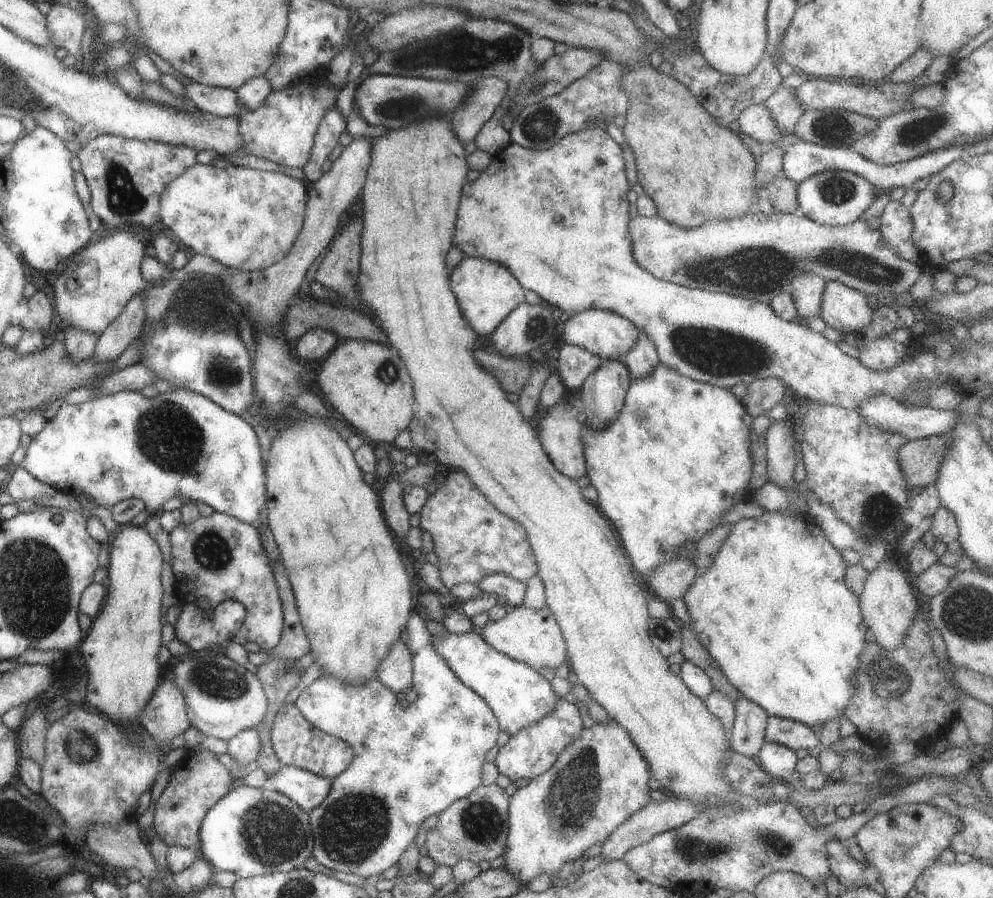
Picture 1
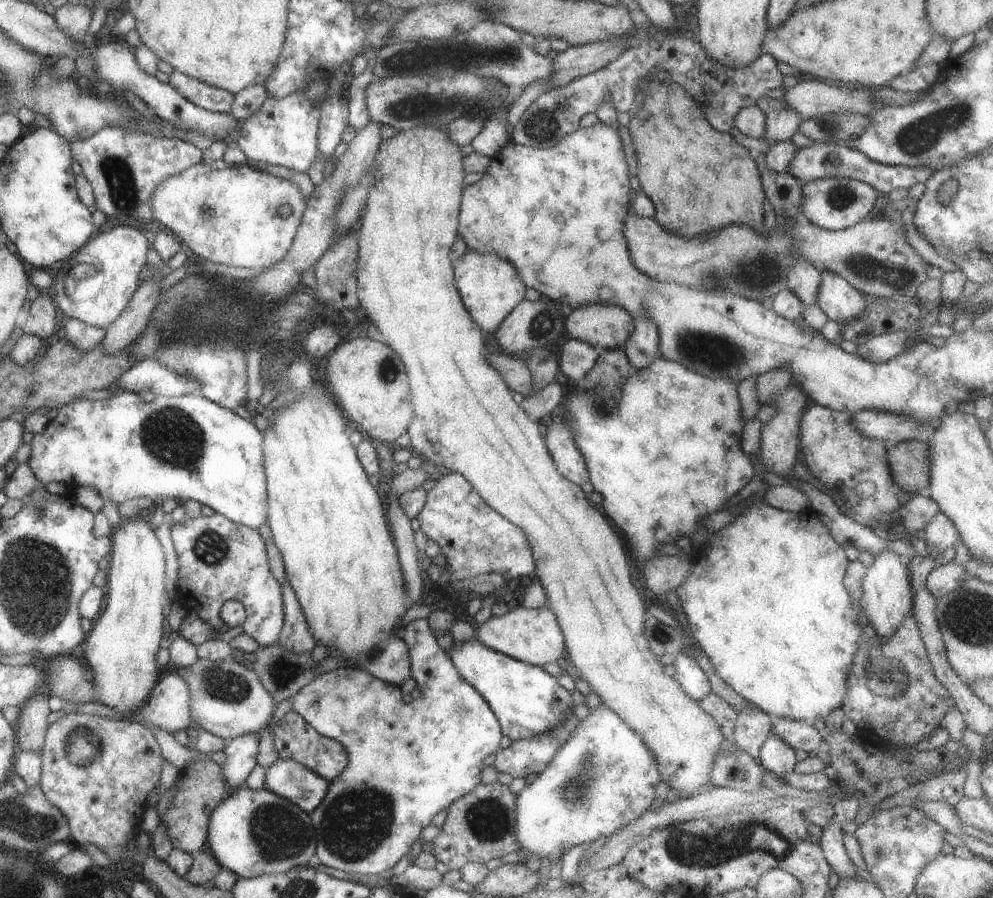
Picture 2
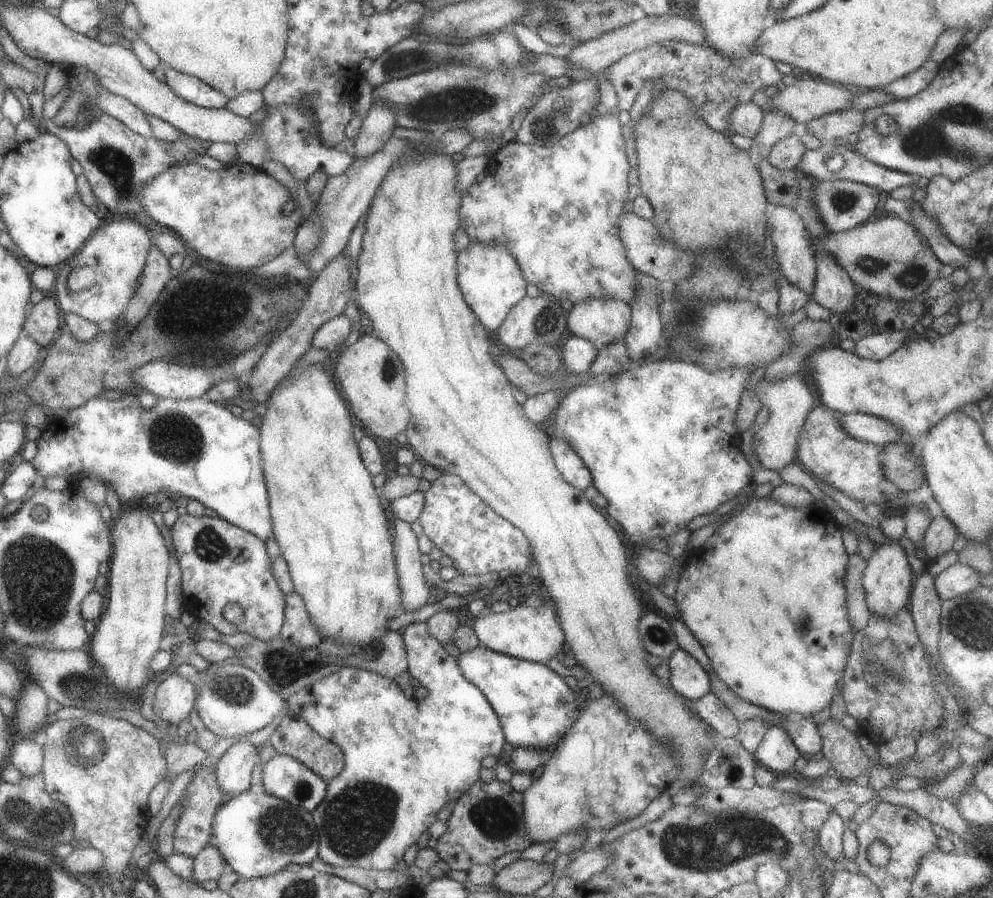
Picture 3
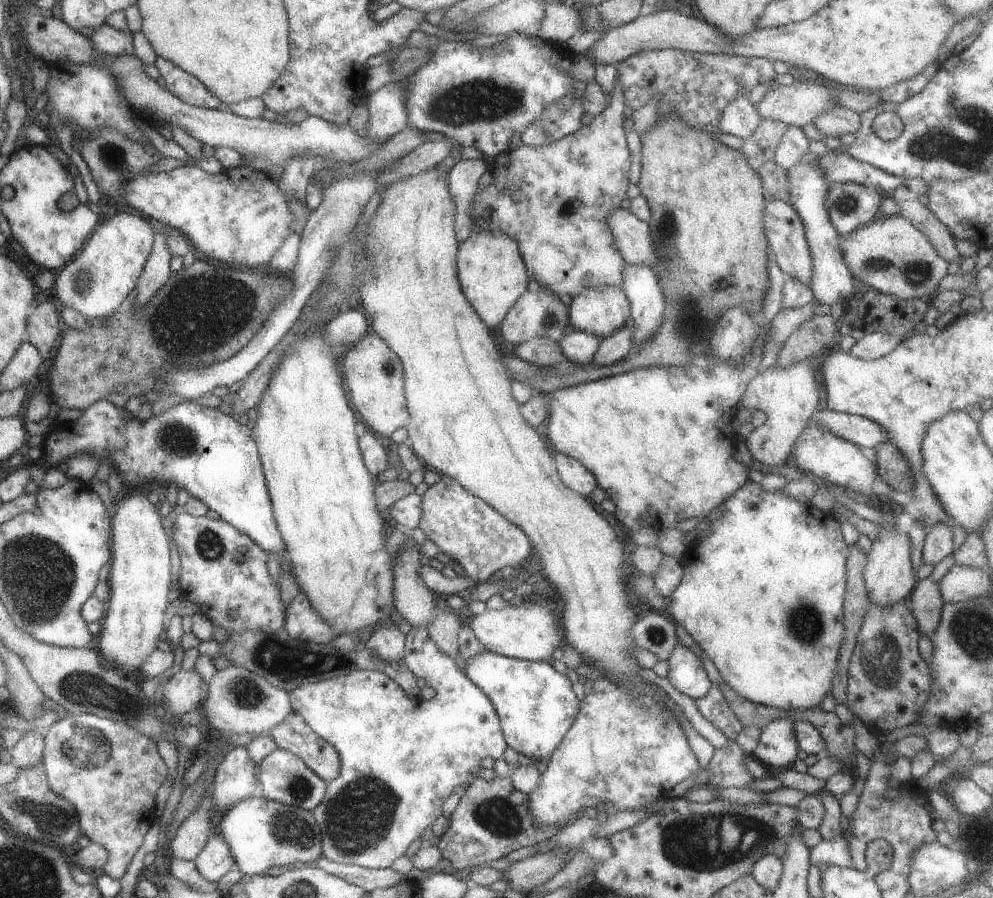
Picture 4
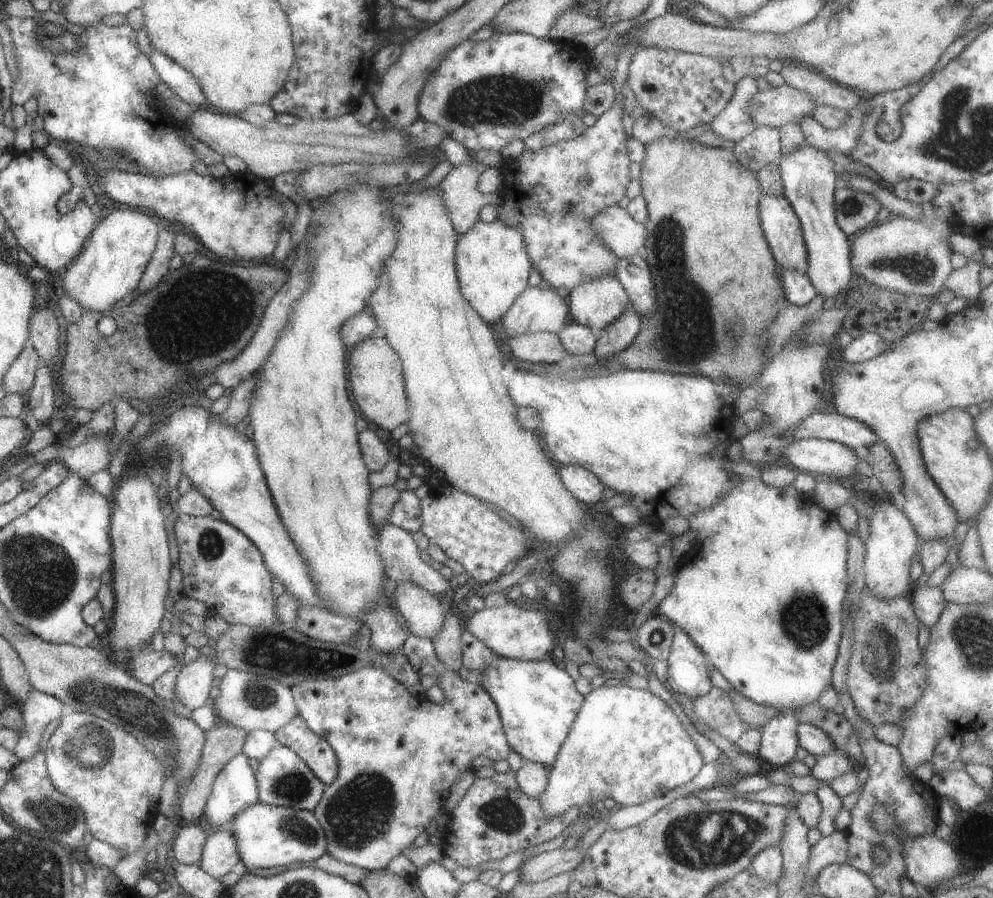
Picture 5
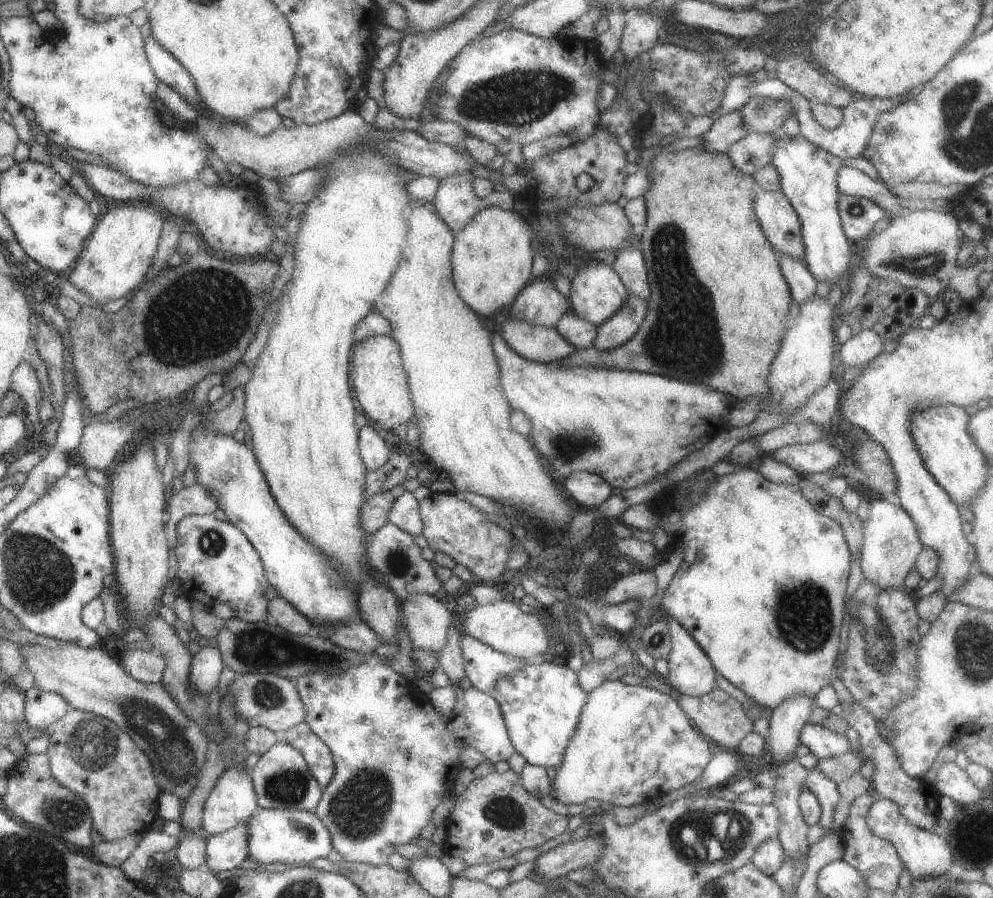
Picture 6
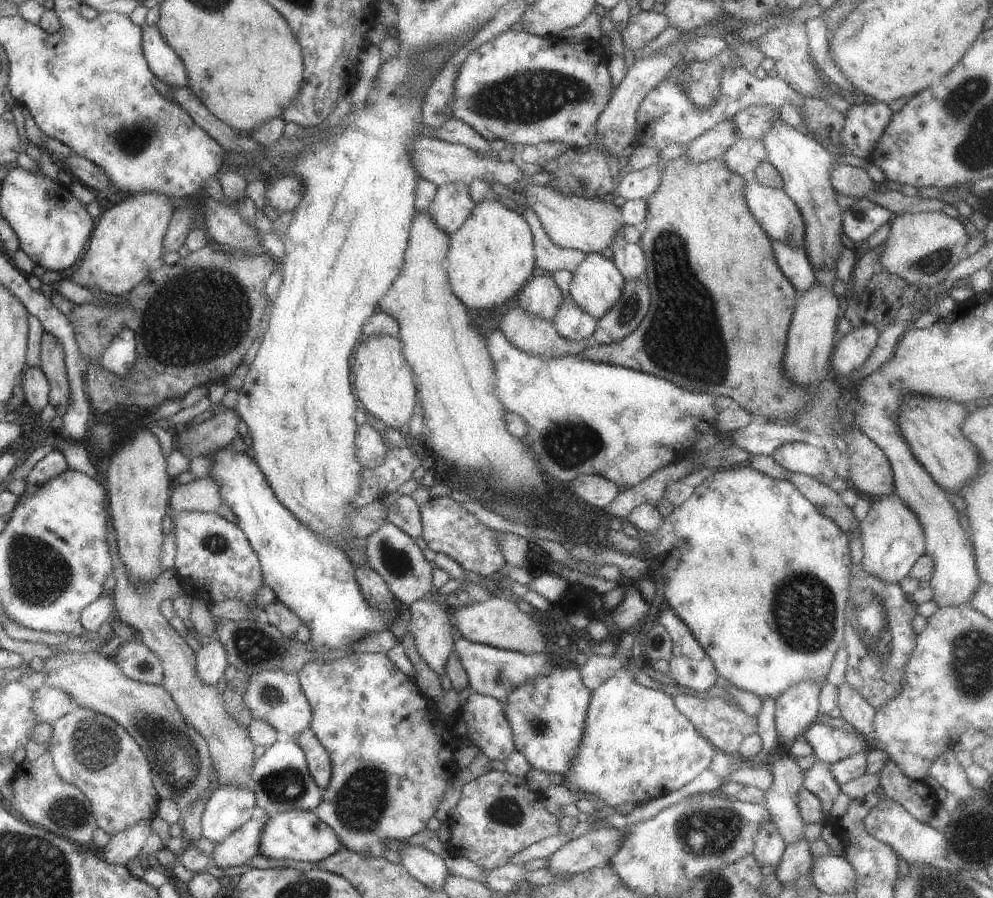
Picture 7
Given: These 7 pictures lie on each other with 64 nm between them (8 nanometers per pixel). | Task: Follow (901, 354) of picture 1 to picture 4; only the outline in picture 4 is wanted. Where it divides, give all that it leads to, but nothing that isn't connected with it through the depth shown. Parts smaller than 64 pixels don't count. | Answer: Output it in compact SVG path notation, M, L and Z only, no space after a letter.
M873 332L857 340L845 354L857 360L874 360L894 350L900 341L897 336Z

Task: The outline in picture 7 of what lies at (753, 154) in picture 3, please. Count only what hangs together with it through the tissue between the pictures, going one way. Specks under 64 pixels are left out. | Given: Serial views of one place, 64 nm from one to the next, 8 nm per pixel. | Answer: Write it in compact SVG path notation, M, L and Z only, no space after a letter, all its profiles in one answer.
M736 139L729 146L719 160L723 162L723 166L733 174L747 174L754 172L755 168L765 159L765 150L761 146L761 140Z

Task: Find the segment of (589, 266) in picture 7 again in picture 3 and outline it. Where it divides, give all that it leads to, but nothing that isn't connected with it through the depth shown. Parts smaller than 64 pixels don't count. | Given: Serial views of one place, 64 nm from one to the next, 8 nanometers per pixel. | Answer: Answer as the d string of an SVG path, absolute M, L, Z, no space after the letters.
M583 296L566 305L567 330L598 345L619 340L627 333L630 305L613 296Z

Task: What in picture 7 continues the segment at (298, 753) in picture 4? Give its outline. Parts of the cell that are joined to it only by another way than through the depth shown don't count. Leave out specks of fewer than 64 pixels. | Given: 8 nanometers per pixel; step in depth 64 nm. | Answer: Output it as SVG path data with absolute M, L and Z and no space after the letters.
M307 727L301 733L293 736L293 741L299 744L305 758L305 763L312 777L313 783L323 790L327 787L331 777L331 766L327 752L314 738L312 731Z

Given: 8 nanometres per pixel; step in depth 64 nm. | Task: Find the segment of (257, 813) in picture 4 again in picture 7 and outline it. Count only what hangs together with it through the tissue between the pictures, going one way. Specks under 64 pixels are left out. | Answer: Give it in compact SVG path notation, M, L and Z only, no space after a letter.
M294 809L275 814L275 816L269 815L269 818L265 820L265 826L259 832L257 853L273 860L290 859L313 864L341 848L337 834L327 824L323 824L312 811Z

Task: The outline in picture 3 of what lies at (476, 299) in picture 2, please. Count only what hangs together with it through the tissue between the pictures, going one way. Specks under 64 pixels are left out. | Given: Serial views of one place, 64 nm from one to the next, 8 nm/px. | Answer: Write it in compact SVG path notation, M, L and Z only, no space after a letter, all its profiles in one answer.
M471 240L463 250L456 253L455 271L457 286L465 304L471 308L479 324L488 332L495 331L507 312L526 296L527 282L521 274L521 268L515 262L515 256L511 256L511 252L505 246L485 246L477 244L477 240Z

